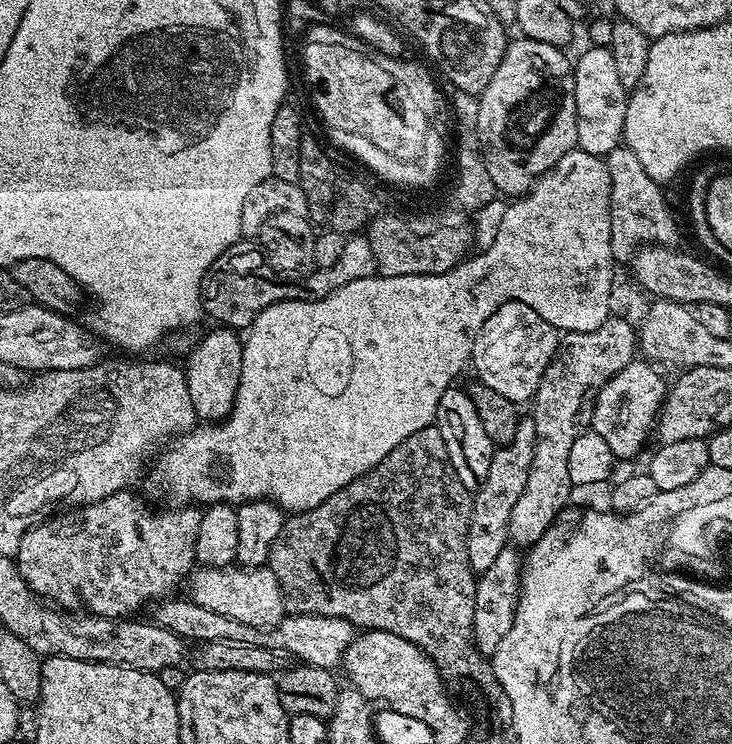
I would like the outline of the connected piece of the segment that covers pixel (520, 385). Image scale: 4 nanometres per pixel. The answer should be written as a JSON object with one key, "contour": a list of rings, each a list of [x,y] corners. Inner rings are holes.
{"contour":[[[506,302],[486,318],[472,347],[471,367],[476,367],[475,379],[498,390],[502,398],[510,398],[517,406],[531,401],[542,382],[542,376],[559,350],[561,333],[542,314],[530,310],[522,302]]]}

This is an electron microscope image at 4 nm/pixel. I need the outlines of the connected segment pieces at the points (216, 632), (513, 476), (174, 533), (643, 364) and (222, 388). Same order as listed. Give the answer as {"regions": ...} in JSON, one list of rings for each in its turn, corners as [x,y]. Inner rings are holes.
{"regions":[[[[168,598],[157,603],[151,609],[153,612],[150,620],[153,624],[183,636],[188,642],[209,644],[219,640],[229,640],[239,644],[253,644],[259,648],[281,648],[299,663],[313,664],[319,668],[332,670],[335,669],[335,664],[337,667],[343,661],[348,645],[354,639],[352,623],[342,618],[297,612],[285,615],[284,619],[279,620],[272,628],[251,628],[242,622],[234,622],[234,618],[214,614],[214,610],[206,610],[204,606],[198,606],[189,598],[176,599]]],[[[524,418],[514,430],[514,438],[510,438],[508,444],[497,447],[492,453],[490,474],[486,474],[486,478],[479,481],[473,495],[473,514],[468,518],[468,564],[473,573],[490,570],[494,558],[498,558],[498,554],[502,554],[502,550],[509,543],[510,518],[530,477],[536,441],[534,420]]],[[[121,490],[102,498],[93,504],[73,507],[68,510],[65,516],[56,516],[53,520],[37,522],[25,532],[20,540],[20,545],[14,557],[16,568],[22,574],[22,578],[30,586],[30,590],[45,601],[53,602],[57,600],[59,607],[64,610],[72,610],[77,606],[76,603],[81,600],[85,604],[89,613],[97,616],[111,616],[113,618],[132,618],[137,615],[136,612],[143,604],[151,605],[153,602],[163,601],[171,597],[172,592],[180,583],[185,583],[186,577],[197,567],[196,562],[196,539],[198,538],[198,522],[200,521],[201,509],[196,506],[172,506],[176,508],[164,508],[161,512],[155,512],[152,508],[143,508],[140,505],[138,497],[132,493],[132,490]]],[[[632,359],[625,369],[618,371],[602,386],[593,402],[591,431],[596,432],[598,438],[603,438],[606,446],[610,446],[617,461],[623,462],[638,455],[658,423],[660,408],[664,405],[666,383],[651,367],[655,368],[647,359]]],[[[216,326],[192,348],[188,364],[183,365],[186,390],[190,390],[190,402],[200,422],[219,422],[227,416],[238,394],[238,378],[242,374],[243,339],[227,326]]]]}

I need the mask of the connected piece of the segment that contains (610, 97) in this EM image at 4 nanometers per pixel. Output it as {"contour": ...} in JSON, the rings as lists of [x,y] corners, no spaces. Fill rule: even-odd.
{"contour":[[[588,46],[588,49],[580,57],[575,57],[574,67],[576,69],[574,74],[574,102],[578,114],[578,142],[576,148],[586,154],[606,158],[614,149],[621,147],[624,139],[629,89],[624,88],[621,79],[618,78],[614,54],[608,46]]]}

